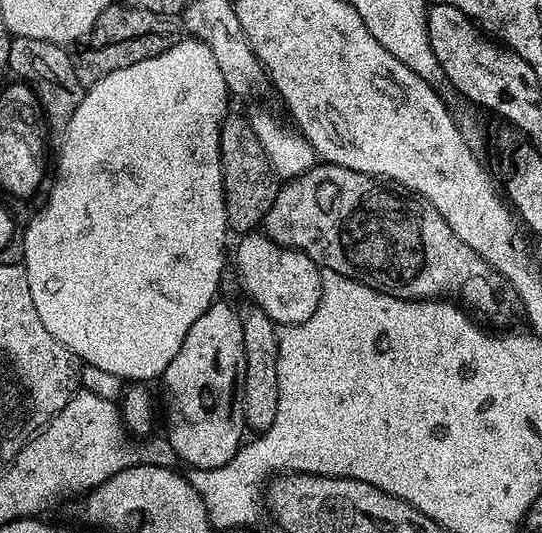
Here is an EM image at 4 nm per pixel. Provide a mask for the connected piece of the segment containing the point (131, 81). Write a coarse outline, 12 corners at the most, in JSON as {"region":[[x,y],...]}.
{"region":[[189,36],[70,115],[20,238],[79,363],[161,379],[228,266]]}

